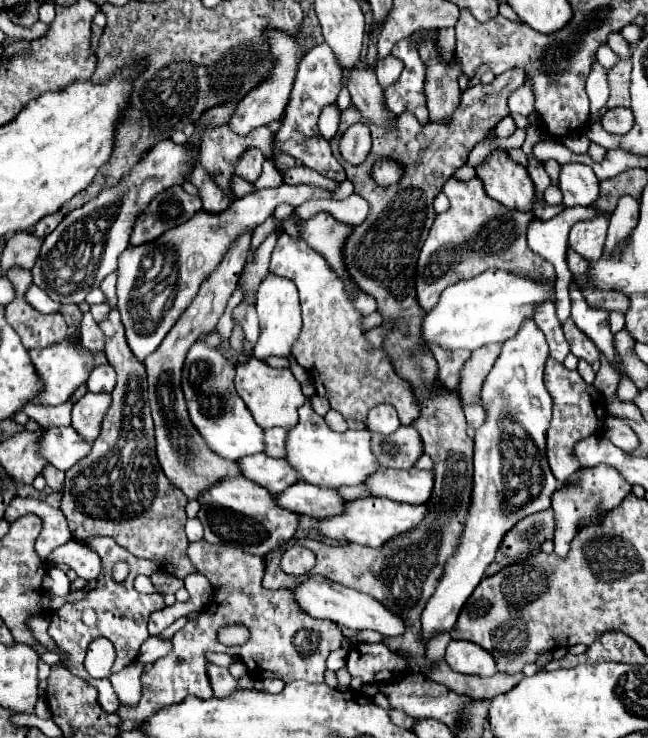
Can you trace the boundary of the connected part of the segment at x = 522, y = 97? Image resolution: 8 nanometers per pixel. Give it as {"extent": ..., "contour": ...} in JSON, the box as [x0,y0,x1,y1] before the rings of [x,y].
{"extent":[509,82,533,116],"contour":[[[525,82],[509,98],[509,110],[511,110],[511,114],[523,114],[523,116],[529,116],[533,112],[533,98],[531,98],[531,84],[529,82]]]}

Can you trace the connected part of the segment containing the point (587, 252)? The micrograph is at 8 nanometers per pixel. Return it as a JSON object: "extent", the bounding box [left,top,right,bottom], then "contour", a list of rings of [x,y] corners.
{"extent":[569,220,609,262],"contour":[[[587,220],[573,225],[569,232],[569,246],[585,260],[595,262],[601,256],[609,220]]]}

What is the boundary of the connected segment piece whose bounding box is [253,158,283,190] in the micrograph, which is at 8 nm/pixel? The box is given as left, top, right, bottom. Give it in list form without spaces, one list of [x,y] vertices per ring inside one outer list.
[[[267,158],[265,162],[263,162],[263,172],[261,172],[261,176],[253,182],[253,186],[257,188],[257,190],[265,189],[265,188],[276,188],[283,184],[283,178],[276,168],[273,166],[273,162]]]

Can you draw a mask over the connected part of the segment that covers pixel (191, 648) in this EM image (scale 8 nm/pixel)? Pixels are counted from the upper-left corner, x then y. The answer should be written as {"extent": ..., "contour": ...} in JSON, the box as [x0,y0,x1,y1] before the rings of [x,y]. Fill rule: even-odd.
{"extent":[116,540,343,720],"contour":[[[205,540],[191,542],[187,548],[187,554],[189,554],[193,566],[197,568],[197,572],[207,576],[207,580],[215,588],[213,602],[209,608],[205,608],[199,614],[197,620],[189,620],[185,624],[185,628],[181,628],[173,636],[173,652],[167,654],[165,658],[159,658],[149,672],[143,672],[143,698],[135,707],[119,707],[116,713],[122,720],[143,720],[143,718],[147,718],[147,714],[153,714],[155,710],[159,710],[159,706],[169,706],[169,702],[181,702],[189,694],[195,694],[199,698],[211,698],[213,690],[211,690],[211,684],[207,678],[207,666],[209,666],[209,662],[205,658],[207,652],[225,652],[225,654],[239,656],[255,680],[279,678],[283,682],[295,682],[295,680],[323,682],[327,654],[341,648],[341,642],[343,642],[343,632],[339,630],[339,626],[335,622],[317,620],[317,618],[311,618],[309,614],[303,614],[303,610],[299,610],[299,606],[295,606],[289,590],[263,588],[261,580],[265,574],[265,562],[259,556],[253,556],[253,554],[247,554],[243,550],[229,548],[229,546],[215,546]],[[235,622],[243,622],[245,626],[249,626],[249,630],[251,630],[249,642],[243,646],[231,646],[231,648],[219,644],[219,640],[217,640],[219,626],[235,624]]]}

